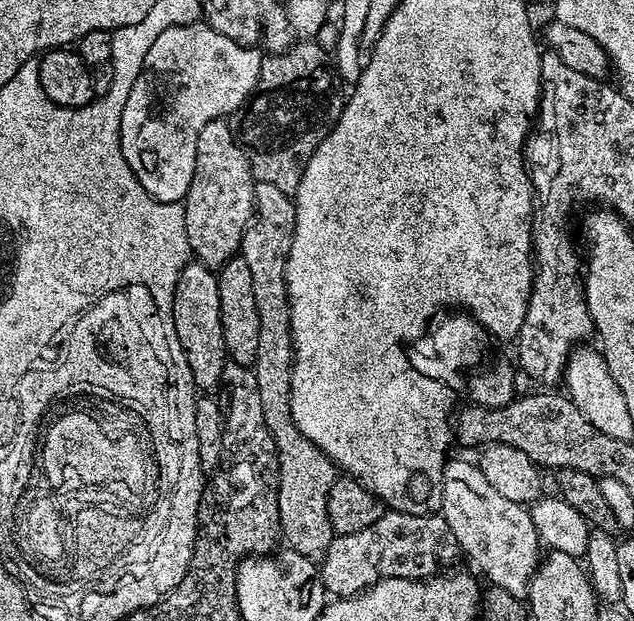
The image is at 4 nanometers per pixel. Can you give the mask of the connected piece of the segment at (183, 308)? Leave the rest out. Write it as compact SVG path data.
M198 261L187 263L173 288L173 298L177 336L181 341L183 359L189 363L193 374L192 383L202 392L213 393L221 383L221 374L224 373L226 365L229 365L217 275Z

